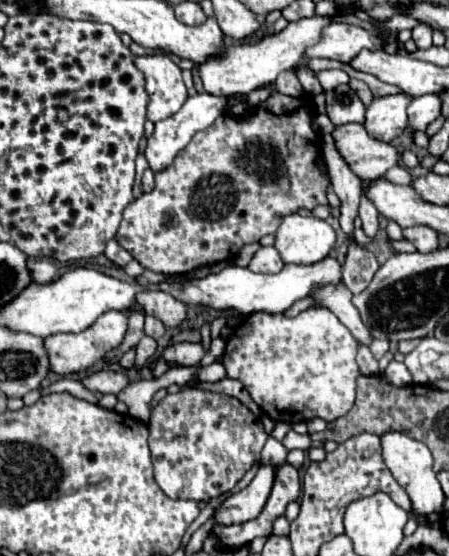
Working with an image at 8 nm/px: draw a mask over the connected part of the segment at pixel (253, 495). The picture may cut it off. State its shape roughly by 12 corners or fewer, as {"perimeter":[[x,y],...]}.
{"perimeter":[[260,466],[244,490],[214,510],[216,524],[254,520],[268,500],[274,468]]}

